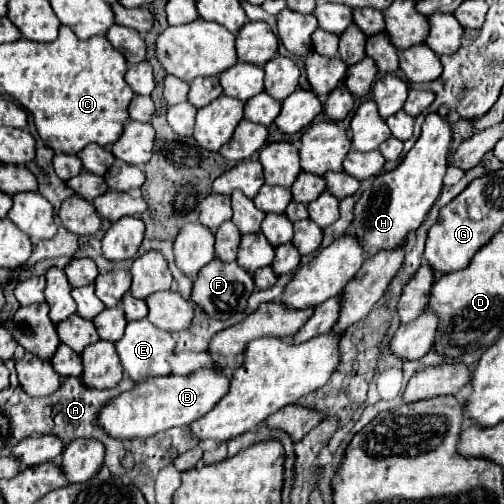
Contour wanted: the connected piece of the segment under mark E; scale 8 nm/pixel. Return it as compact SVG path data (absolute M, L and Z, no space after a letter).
M136 320L126 326L126 334L122 340L116 342L116 350L120 354L124 372L128 378L134 382L140 382L148 376L168 376L170 374L170 356L174 354L174 344L176 340L172 338L170 332L164 332L156 328L150 320Z

